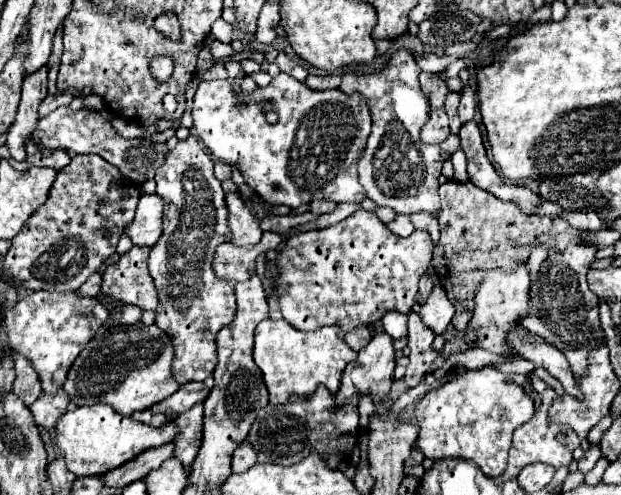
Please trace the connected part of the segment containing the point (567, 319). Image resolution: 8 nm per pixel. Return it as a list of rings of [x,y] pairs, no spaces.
[[[568,246],[566,252],[552,252],[542,264],[540,276],[536,284],[530,288],[530,298],[534,304],[534,314],[520,320],[520,324],[542,336],[548,344],[556,346],[564,352],[568,362],[572,364],[572,372],[576,376],[586,374],[588,368],[588,350],[596,346],[596,342],[604,342],[604,330],[598,320],[598,296],[590,292],[586,284],[586,272],[590,264],[596,260],[596,246]]]

